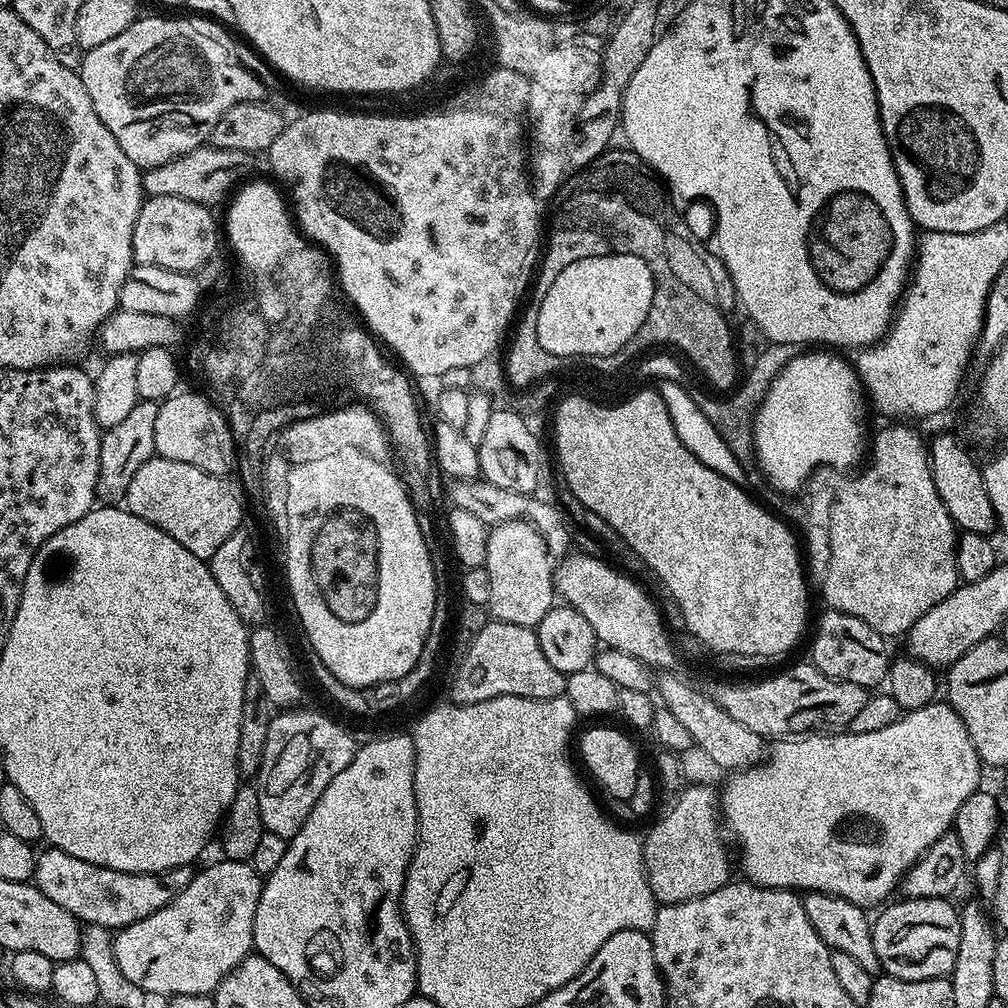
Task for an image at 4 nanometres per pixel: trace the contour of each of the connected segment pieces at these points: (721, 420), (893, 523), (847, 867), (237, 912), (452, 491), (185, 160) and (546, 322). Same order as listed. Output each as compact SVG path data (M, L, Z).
M769 343L768 348L766 350L762 350L762 358L758 358L758 362L754 362L747 369L748 377L746 377L745 380L743 377L743 379L739 381L738 387L735 389L735 391L733 391L731 394L725 395L723 398L716 398L720 400L701 399L699 401L700 408L705 412L706 418L708 418L710 422L713 423L714 429L716 429L718 434L722 436L723 442L726 442L727 446L730 448L731 453L734 454L734 457L736 457L744 469L755 469L758 464L757 456L755 453L756 444L754 426L756 422L756 414L764 401L764 396L767 394L767 391L770 390L770 386L774 380L778 378L779 372L782 371L783 368L797 355L797 345Z
M892 422L887 428L881 427L880 444L876 444L876 464L872 464L872 472L860 480L860 484L852 484L844 496L840 496L840 504L836 504L836 524L832 524L832 548L826 554L828 560L828 573L824 576L824 600L829 609L845 612L854 618L862 618L866 626L870 626L875 632L880 633L885 638L892 636L903 637L942 598L946 598L961 583L956 565L956 542L958 539L957 529L954 527L953 520L943 505L942 498L939 497L938 490L935 489L934 478L932 477L931 466L929 464L929 445L926 440L919 436L912 428L907 428L907 423Z
M933 702L913 712L905 712L898 722L894 722L894 726L874 730L874 734L854 734L850 730L840 730L835 734L801 734L780 738L773 744L776 745L767 749L766 758L760 763L733 771L720 796L723 823L727 831L732 831L740 843L738 868L739 871L740 868L744 871L743 879L763 888L786 888L799 890L801 893L825 892L831 896L841 896L865 910L872 910L875 904L883 905L895 888L897 891L898 885L914 866L914 862L918 862L918 858L922 858L922 854L926 854L926 850L930 850L930 846L934 846L934 842L938 842L938 838L942 838L942 834L949 832L955 825L962 802L966 802L966 798L970 798L970 794L974 794L981 787L980 756L974 750L974 742L970 742L970 734L962 718L958 718L958 714L947 702Z
M225 858L218 860L217 864L197 871L190 886L186 886L186 890L182 890L182 894L174 897L169 904L162 906L162 910L115 933L112 944L118 969L149 997L207 996L215 993L216 987L253 951L254 914L258 910L262 878L252 869L251 863Z
M483 478L457 480L449 483L446 488L446 496L452 499L450 502L452 508L467 510L469 514L482 518L482 522L489 526L501 524L507 520L527 520L538 530L538 534L542 534L548 551L553 557L563 558L569 555L568 527L570 524L565 513L556 504L538 502L537 498L530 494L518 494L514 490L502 490L502 486L494 486L490 481Z
M201 146L162 166L147 169L143 173L142 183L148 196L177 196L190 202L216 206L224 195L227 197L245 179L243 176L247 174L252 160L253 157L247 152Z
M614 254L609 260L592 257L570 262L568 272L550 285L538 306L538 342L561 358L579 358L583 352L614 354L622 350L624 340L636 332L636 324L644 320L648 300L652 300L649 269L640 260L632 260L632 256Z

